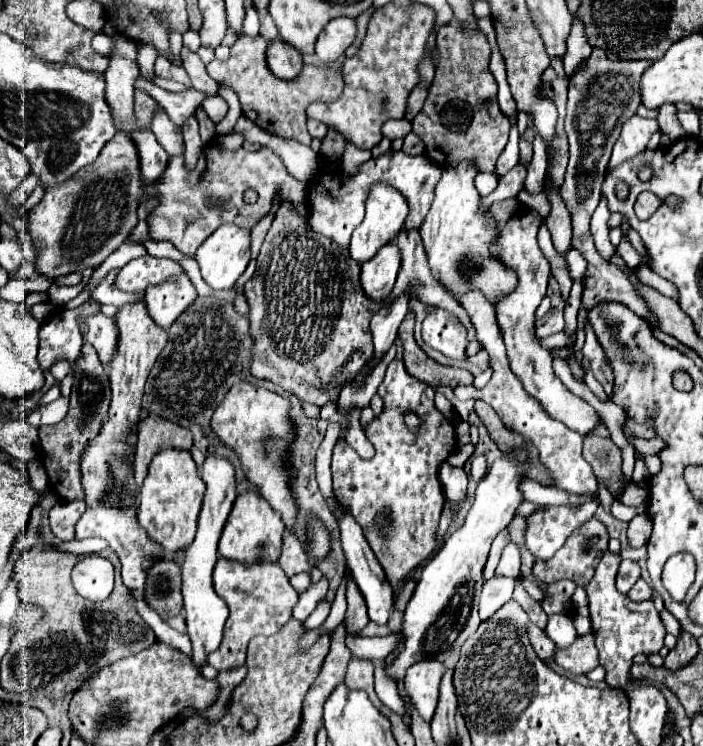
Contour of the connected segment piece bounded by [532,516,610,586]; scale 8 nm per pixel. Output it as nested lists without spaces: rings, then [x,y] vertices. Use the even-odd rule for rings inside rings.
[[[592,516],[590,520],[586,520],[586,522],[582,524],[582,528],[576,528],[576,530],[568,536],[568,540],[564,542],[564,546],[562,546],[550,560],[536,560],[536,562],[534,562],[534,568],[532,568],[532,574],[534,574],[540,582],[544,582],[544,584],[552,584],[552,582],[556,582],[556,580],[564,580],[564,578],[566,578],[566,580],[576,582],[578,586],[586,586],[586,584],[592,580],[594,570],[596,570],[600,558],[602,558],[604,552],[608,550],[608,540],[610,540],[610,536],[608,536],[606,526],[604,526],[598,518]]]

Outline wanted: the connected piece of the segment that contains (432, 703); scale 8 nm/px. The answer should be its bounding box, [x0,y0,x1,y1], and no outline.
[404,660,446,722]

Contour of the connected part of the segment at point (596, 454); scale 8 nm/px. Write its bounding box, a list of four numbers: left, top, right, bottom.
[584,436,624,496]

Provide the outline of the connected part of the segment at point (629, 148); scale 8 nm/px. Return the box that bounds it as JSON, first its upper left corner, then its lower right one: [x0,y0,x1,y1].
[610,116,658,166]

